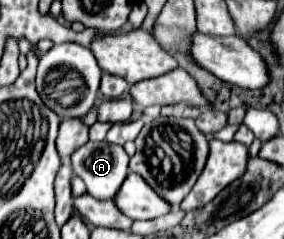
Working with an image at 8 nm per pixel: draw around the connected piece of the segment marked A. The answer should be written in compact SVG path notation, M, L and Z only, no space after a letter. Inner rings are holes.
M88 141L72 153L74 173L86 183L88 195L100 201L114 201L124 179L130 173L128 153L108 141Z

